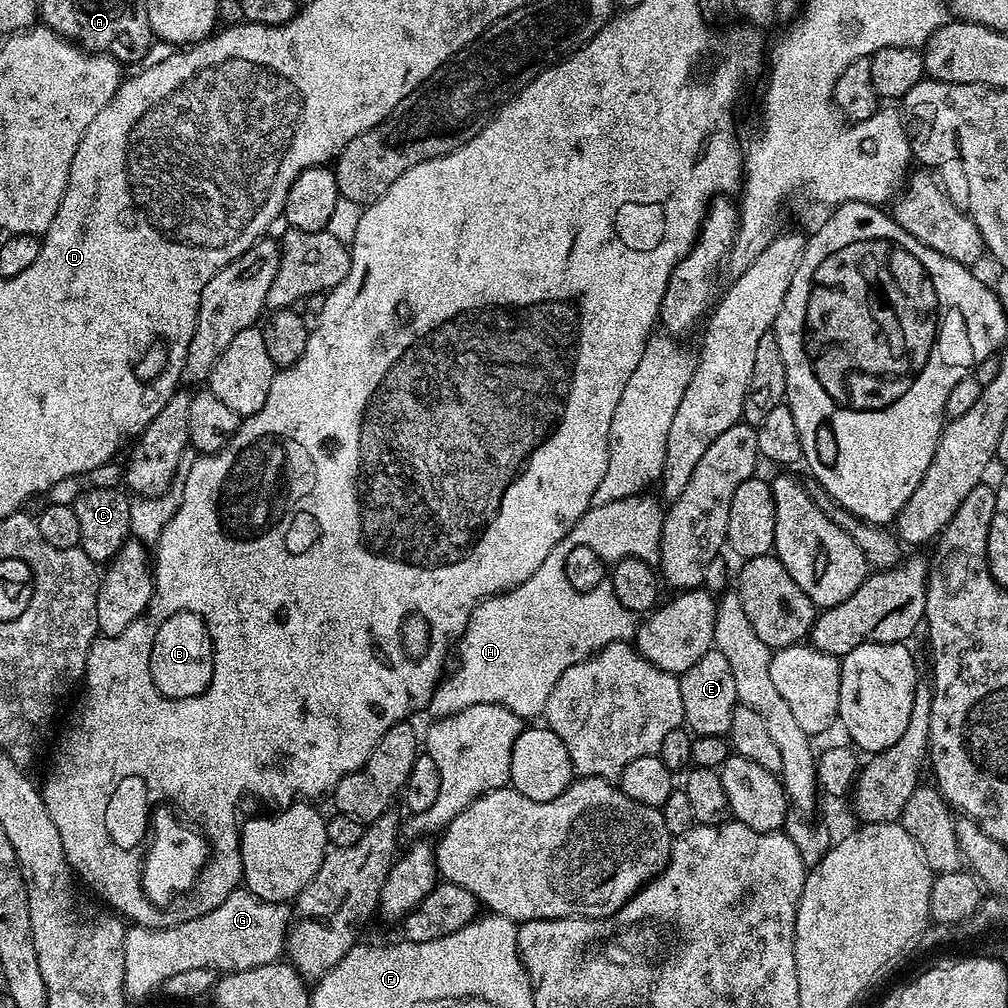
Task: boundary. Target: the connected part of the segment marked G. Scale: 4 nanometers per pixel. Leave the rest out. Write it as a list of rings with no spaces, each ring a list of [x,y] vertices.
[[[247,890],[232,892],[210,914],[195,916],[169,928],[129,927],[124,934],[125,993],[133,1001],[140,1000],[155,988],[163,989],[166,978],[174,978],[174,974],[186,970],[211,968],[217,974],[227,974],[277,963],[285,955],[289,927],[288,904],[262,901]]]

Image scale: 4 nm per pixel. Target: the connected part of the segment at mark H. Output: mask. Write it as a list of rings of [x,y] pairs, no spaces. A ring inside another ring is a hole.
[[[568,544],[554,546],[550,554],[546,554],[546,562],[509,592],[501,592],[499,596],[488,596],[477,603],[476,609],[470,614],[466,630],[460,636],[460,668],[441,679],[436,685],[432,701],[427,711],[433,717],[441,718],[455,715],[464,708],[479,703],[496,703],[513,711],[514,714],[530,718],[539,717],[543,713],[546,702],[550,698],[550,690],[558,683],[558,678],[570,666],[580,664],[596,652],[601,652],[619,640],[628,642],[636,635],[638,627],[637,613],[626,610],[614,594],[611,583],[605,582],[594,586],[589,592],[579,592],[570,586],[564,573],[566,554],[570,554]]]

